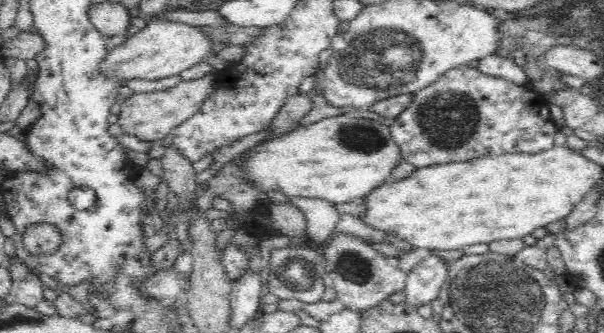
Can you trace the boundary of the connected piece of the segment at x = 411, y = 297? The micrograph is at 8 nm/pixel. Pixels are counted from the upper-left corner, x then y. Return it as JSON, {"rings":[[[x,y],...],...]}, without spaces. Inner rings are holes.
{"rings":[[[438,256],[426,257],[422,264],[418,264],[416,268],[411,269],[407,273],[407,279],[404,287],[404,296],[406,296],[403,302],[408,309],[418,310],[420,306],[428,306],[433,300],[439,298],[439,294],[444,284],[445,277],[447,276],[447,264]]]}

